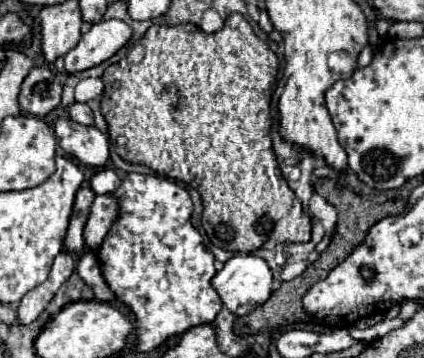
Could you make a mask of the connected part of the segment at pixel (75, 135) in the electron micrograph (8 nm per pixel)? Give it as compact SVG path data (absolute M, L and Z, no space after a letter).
M58 117L54 121L54 133L60 147L74 155L80 163L92 167L104 167L108 161L108 139L94 125L86 127L68 117Z

